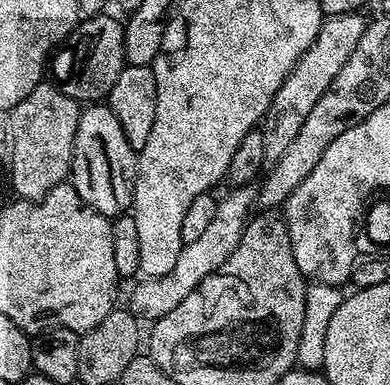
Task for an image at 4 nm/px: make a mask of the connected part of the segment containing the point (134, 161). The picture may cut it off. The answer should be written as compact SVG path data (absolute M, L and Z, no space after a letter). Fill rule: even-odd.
M87 104L79 111L75 151L71 161L70 185L91 203L94 210L118 216L135 201L135 173L139 167L137 151L125 140L121 123L106 104Z

